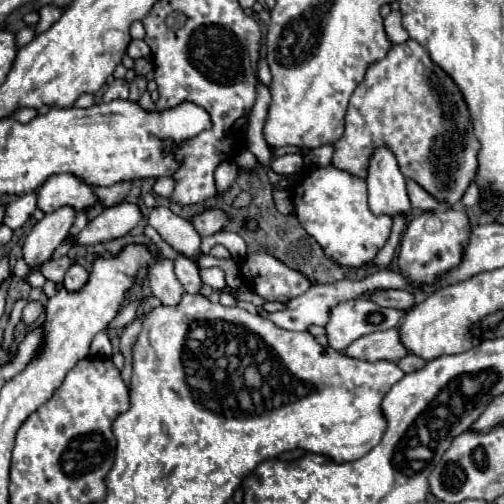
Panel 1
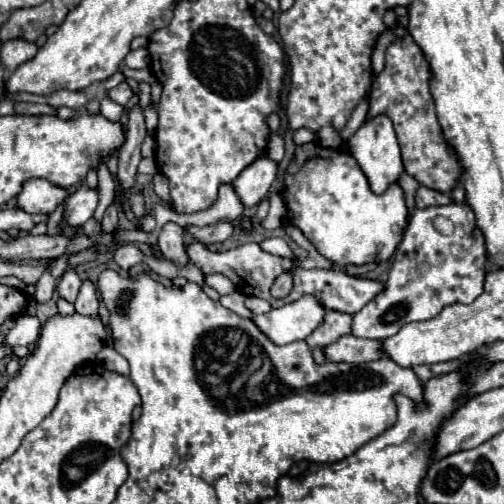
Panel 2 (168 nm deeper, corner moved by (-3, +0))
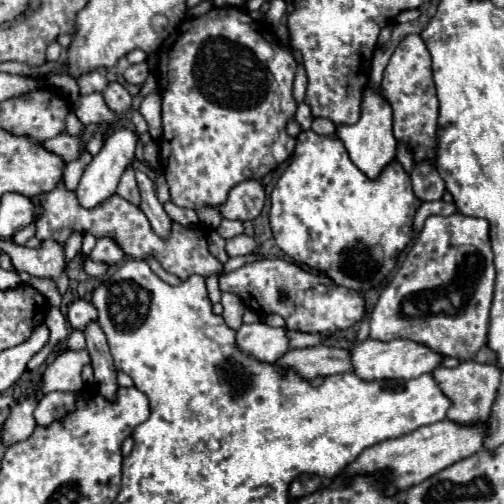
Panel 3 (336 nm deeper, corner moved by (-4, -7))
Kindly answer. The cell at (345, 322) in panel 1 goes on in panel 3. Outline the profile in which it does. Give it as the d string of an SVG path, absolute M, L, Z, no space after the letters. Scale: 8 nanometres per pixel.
M460 212L452 216L428 216L396 274L382 290L370 314L370 338L382 342L408 338L444 356L460 360L474 358L486 344L494 290L488 222Z

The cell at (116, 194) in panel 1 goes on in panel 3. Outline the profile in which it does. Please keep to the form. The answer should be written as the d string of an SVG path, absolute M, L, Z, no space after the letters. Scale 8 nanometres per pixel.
M110 236L98 238L94 250L90 252L90 258L92 260L100 260L100 262L106 262L106 264L116 264L118 260L122 260L122 256L124 256L122 248Z

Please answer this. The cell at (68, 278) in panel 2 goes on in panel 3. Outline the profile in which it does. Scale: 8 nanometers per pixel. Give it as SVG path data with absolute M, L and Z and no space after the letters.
M78 298L68 304L68 322L72 328L84 330L84 324L88 324L88 320L96 320L96 318L98 318L96 308L90 302L86 302L84 298Z

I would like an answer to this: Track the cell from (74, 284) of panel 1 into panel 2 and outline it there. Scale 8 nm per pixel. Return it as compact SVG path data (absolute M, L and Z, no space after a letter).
M83 281L83 287L79 291L79 297L75 301L75 311L79 315L87 315L87 317L97 317L97 307L99 307L99 301L97 301L97 291L95 291L95 285L91 281Z

